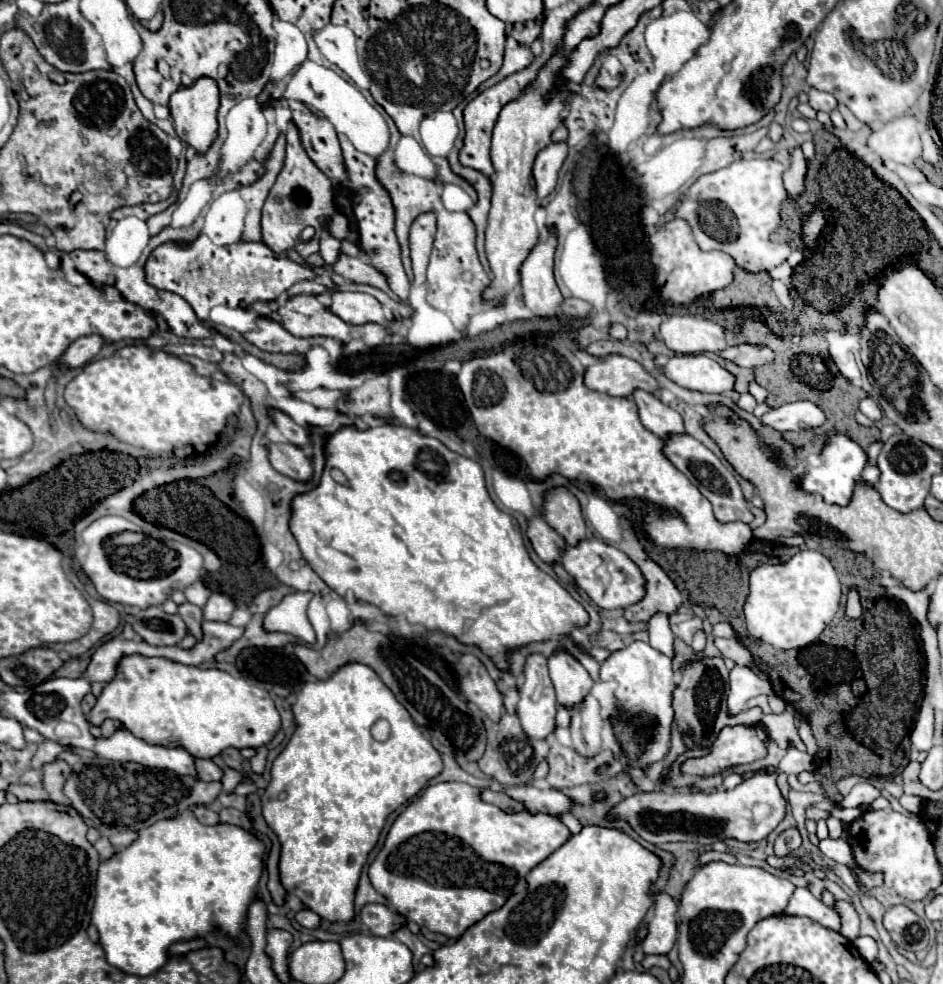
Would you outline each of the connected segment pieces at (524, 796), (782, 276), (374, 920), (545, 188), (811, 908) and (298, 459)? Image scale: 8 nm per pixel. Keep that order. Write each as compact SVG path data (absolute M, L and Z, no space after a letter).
M516 786L516 788L506 788L506 794L516 800L522 800L522 804L532 812L546 812L558 816L570 810L568 796L552 788L540 790L536 786Z
M787 262L782 263L778 268L770 270L768 272L772 279L776 279L784 283L788 287L792 287L792 274L793 269L788 265Z
M366 904L360 910L358 920L376 936L388 936L406 924L406 920L398 912L386 908L384 904Z
M552 142L552 144L548 144L548 148L538 152L534 166L532 166L538 198L546 198L556 188L558 172L560 172L560 166L562 166L566 154L568 154L566 142Z
M796 888L794 890L794 898L790 898L784 912L792 914L792 916L806 916L810 920L816 920L816 922L824 924L826 928L840 930L838 914L830 906L826 906L820 898L812 896L810 890L806 890L806 888Z
M268 442L268 458L270 458L270 464L284 476L290 476L300 482L306 482L312 478L310 460L294 444Z

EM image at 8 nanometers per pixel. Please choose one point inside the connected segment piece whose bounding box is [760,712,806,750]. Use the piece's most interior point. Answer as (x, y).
(780, 727)

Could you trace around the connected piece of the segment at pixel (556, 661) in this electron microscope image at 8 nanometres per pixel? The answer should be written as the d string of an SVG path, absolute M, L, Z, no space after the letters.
M558 648L548 658L548 668L552 684L556 688L556 700L568 708L580 702L594 684L586 668L570 652L564 652L562 648Z

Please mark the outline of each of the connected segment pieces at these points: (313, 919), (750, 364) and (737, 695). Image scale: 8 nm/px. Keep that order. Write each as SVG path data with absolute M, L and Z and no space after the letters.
M300 910L298 914L296 914L296 922L300 924L300 926L304 926L304 928L318 928L320 926L320 922L322 922L322 918L316 914L316 912L312 912L312 910Z
M738 344L738 346L752 346L746 348L746 352L738 352L738 366L746 366L746 368L756 368L762 364L768 364L774 360L774 350L766 344Z
M734 666L730 670L730 694L728 694L728 710L730 714L738 714L744 710L744 702L758 694L772 694L772 686L768 680L760 680L756 672L748 666Z

